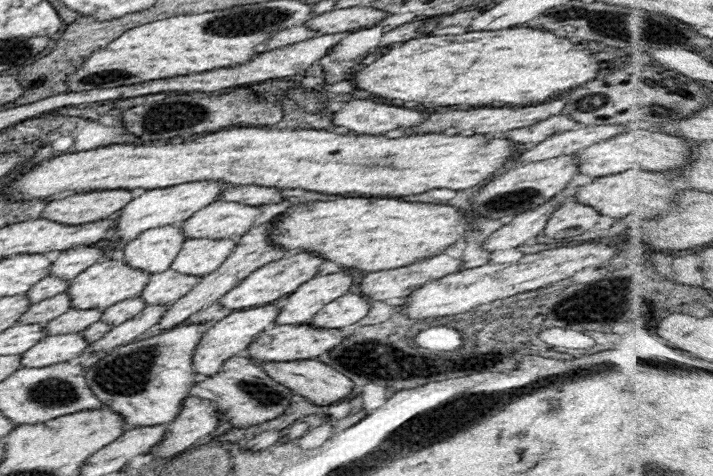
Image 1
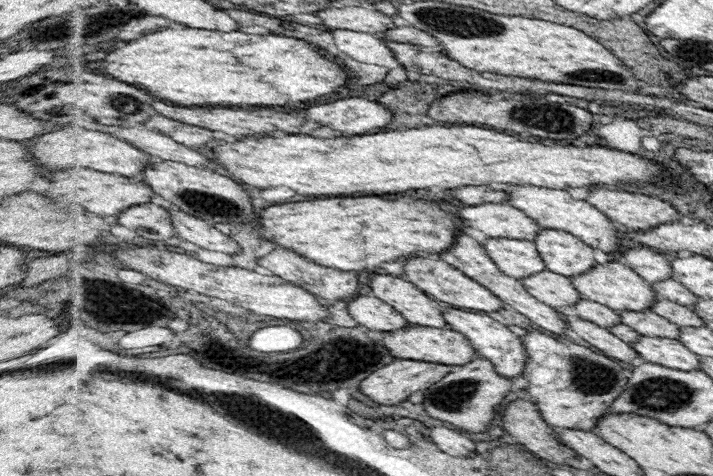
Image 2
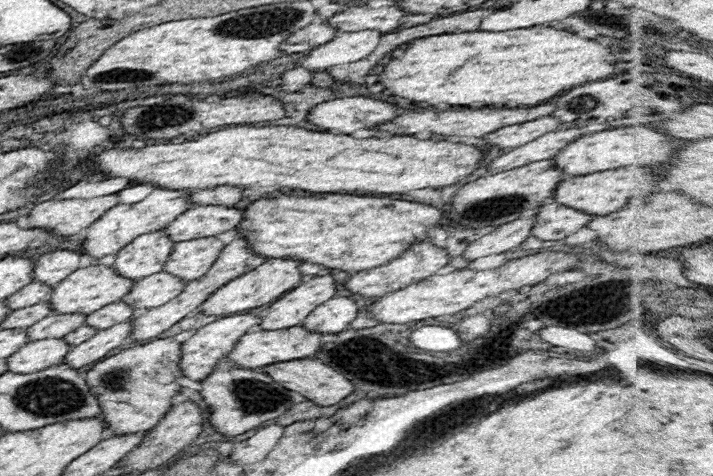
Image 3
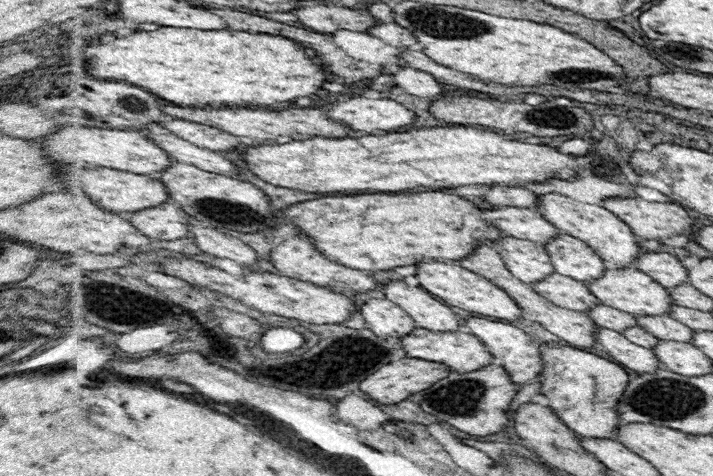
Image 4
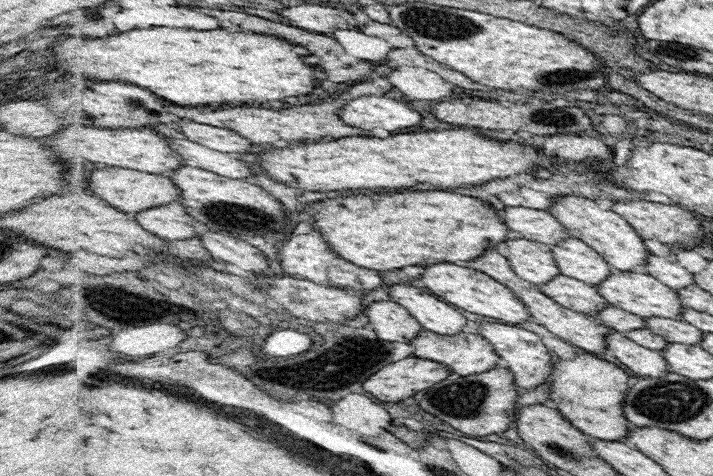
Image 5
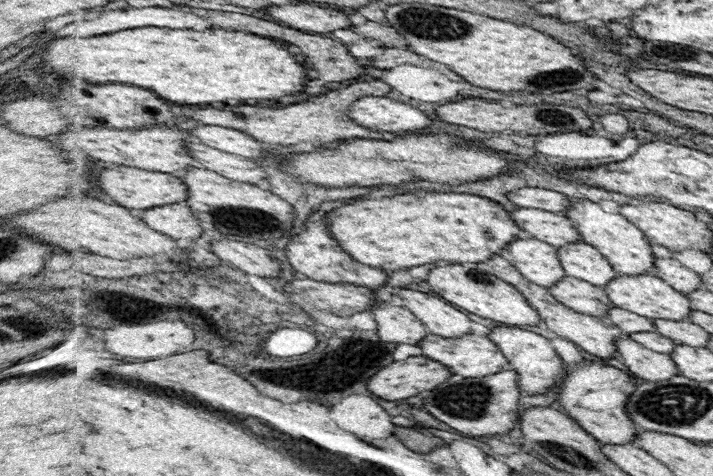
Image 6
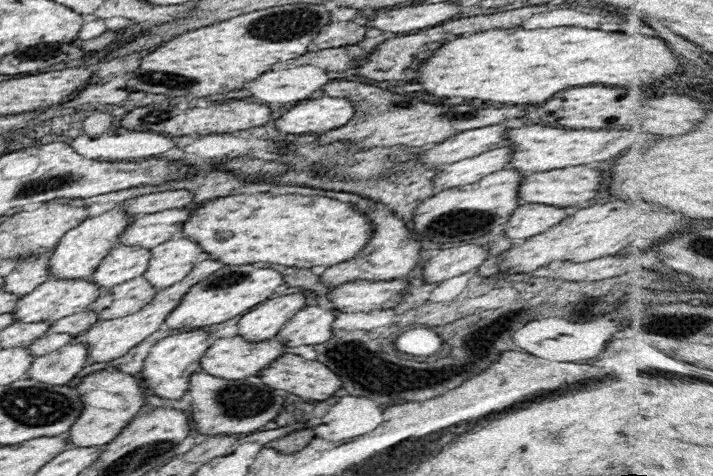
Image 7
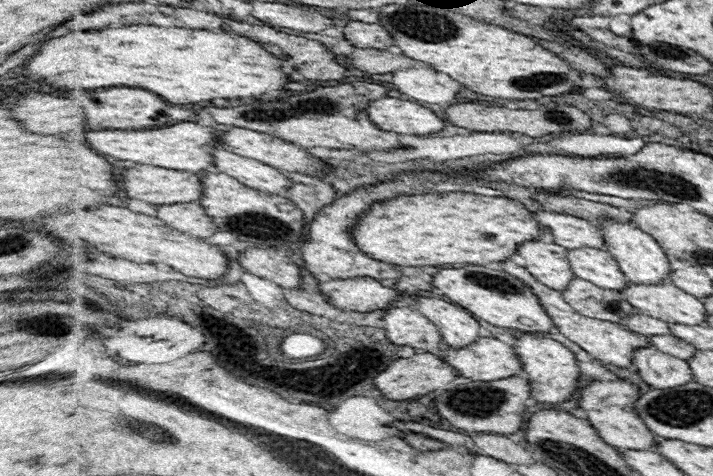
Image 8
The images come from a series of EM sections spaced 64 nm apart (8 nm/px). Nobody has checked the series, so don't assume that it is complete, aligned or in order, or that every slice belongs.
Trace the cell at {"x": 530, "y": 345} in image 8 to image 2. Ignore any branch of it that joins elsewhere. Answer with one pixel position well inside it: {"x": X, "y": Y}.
{"x": 496, "y": 342}

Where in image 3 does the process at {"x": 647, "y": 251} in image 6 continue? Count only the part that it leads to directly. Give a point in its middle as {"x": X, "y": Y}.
{"x": 117, "y": 226}

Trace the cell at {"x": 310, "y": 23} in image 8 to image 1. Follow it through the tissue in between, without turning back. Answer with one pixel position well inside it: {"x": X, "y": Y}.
{"x": 339, "y": 20}

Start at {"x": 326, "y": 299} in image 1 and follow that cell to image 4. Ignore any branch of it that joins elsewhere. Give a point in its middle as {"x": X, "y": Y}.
{"x": 430, "y": 313}

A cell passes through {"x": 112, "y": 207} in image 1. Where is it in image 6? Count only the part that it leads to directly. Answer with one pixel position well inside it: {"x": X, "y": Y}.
{"x": 664, "y": 224}

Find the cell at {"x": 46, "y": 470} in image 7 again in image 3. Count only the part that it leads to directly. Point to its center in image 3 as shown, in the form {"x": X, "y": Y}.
{"x": 102, "y": 456}

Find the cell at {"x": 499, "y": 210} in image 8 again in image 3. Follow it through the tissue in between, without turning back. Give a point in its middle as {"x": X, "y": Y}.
{"x": 351, "y": 234}

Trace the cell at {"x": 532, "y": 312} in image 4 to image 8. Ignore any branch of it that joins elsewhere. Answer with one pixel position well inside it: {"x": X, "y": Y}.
{"x": 613, "y": 343}

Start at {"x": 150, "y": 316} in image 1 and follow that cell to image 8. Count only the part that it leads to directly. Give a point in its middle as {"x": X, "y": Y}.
{"x": 660, "y": 370}

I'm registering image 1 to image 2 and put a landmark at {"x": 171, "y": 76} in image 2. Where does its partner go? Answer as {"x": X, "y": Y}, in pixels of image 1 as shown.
{"x": 541, "y": 76}

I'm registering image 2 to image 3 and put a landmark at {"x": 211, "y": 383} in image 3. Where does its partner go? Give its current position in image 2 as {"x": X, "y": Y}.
{"x": 501, "y": 383}

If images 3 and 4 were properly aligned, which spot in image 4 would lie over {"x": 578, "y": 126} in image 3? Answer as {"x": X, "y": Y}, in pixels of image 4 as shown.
{"x": 134, "y": 126}

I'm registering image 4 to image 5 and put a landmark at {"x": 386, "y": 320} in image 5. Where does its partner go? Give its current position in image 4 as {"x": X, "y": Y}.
{"x": 386, "y": 320}

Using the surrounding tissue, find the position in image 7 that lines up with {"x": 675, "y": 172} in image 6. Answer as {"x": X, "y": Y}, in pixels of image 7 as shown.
{"x": 37, "y": 172}

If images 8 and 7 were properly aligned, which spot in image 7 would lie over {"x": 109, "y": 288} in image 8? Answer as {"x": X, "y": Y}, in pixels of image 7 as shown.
{"x": 603, "y": 288}

